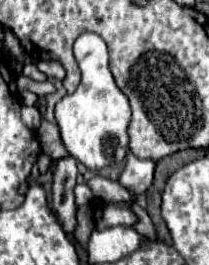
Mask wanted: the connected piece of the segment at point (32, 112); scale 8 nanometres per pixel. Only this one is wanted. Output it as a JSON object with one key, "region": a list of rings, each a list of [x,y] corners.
{"region":[[[22,106],[21,117],[30,130],[37,130],[40,126],[41,115],[36,106]]]}

